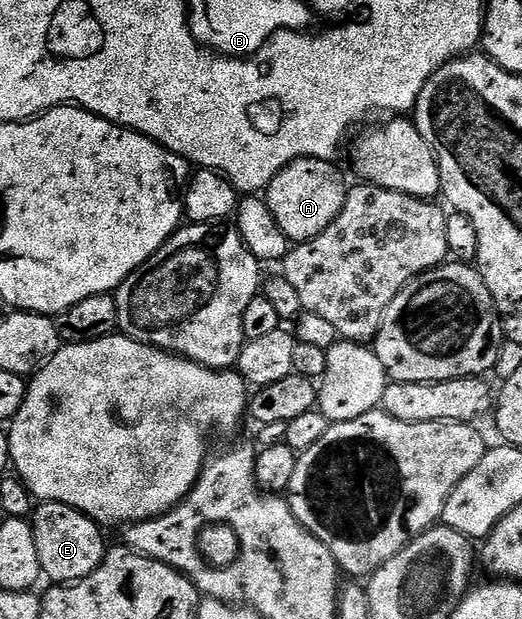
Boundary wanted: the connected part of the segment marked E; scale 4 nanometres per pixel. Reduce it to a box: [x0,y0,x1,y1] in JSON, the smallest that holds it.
[31,503,107,585]

